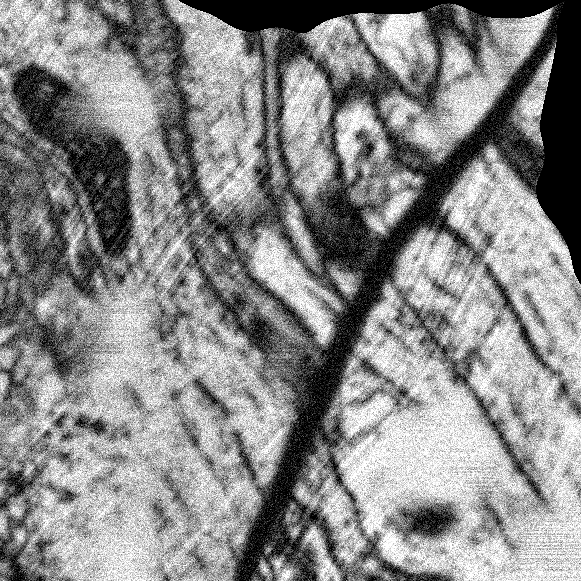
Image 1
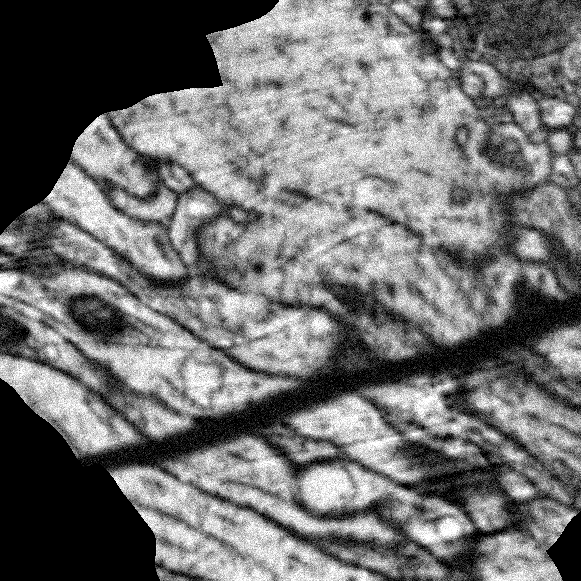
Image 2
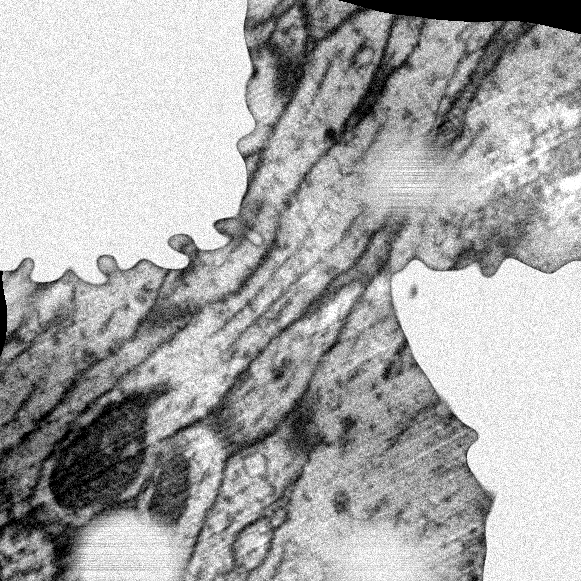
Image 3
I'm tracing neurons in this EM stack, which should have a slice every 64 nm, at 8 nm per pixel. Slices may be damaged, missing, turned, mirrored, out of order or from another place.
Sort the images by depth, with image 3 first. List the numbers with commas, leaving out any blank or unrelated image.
3, 2, 1

